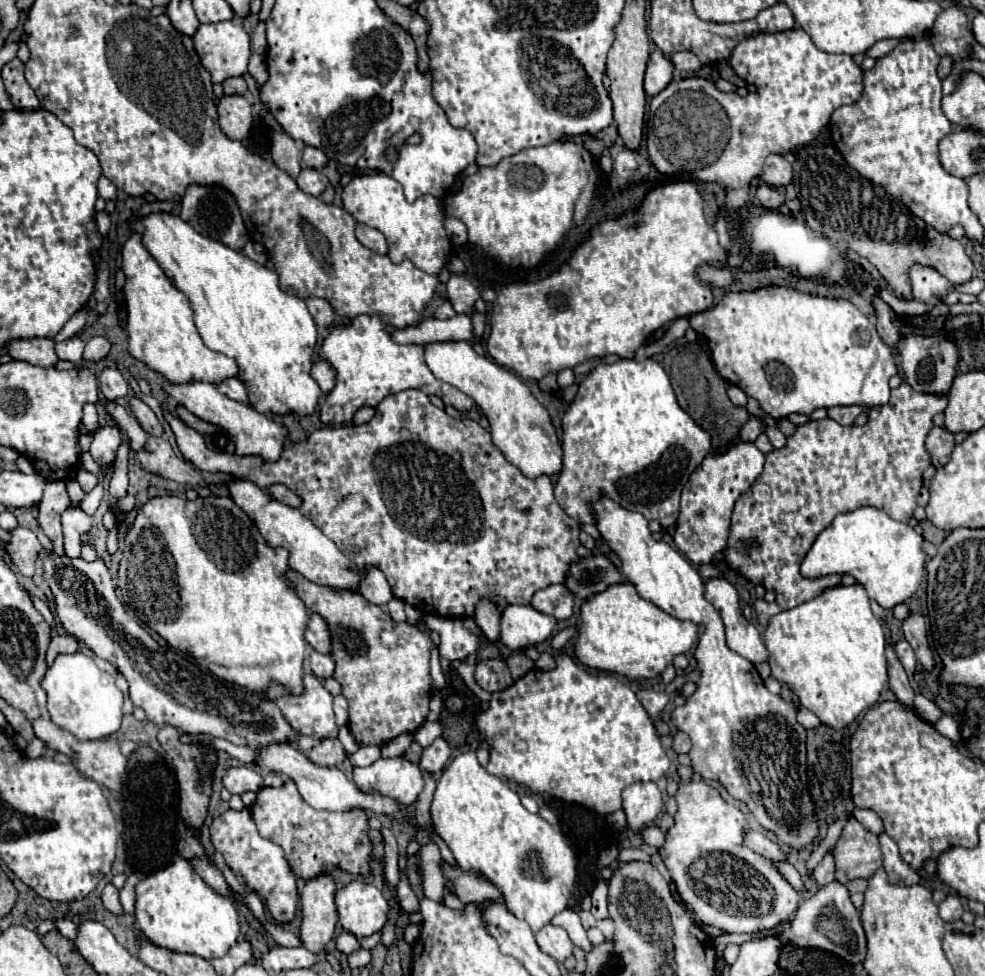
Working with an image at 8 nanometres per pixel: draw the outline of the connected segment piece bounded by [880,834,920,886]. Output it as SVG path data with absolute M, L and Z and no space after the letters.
M880 834L880 848L884 854L884 870L888 874L888 882L896 886L914 886L920 882L918 872L900 858L898 846L888 834Z

